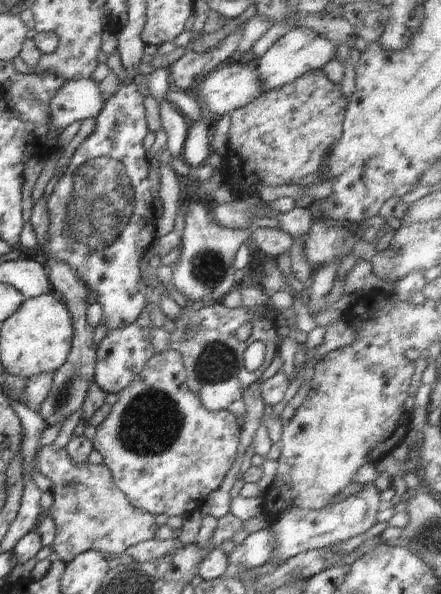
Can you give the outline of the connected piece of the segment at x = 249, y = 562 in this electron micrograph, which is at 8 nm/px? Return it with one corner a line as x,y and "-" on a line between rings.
266,527
249,536
228,555
231,570
239,565
249,569
267,564
274,554
275,538
271,527

